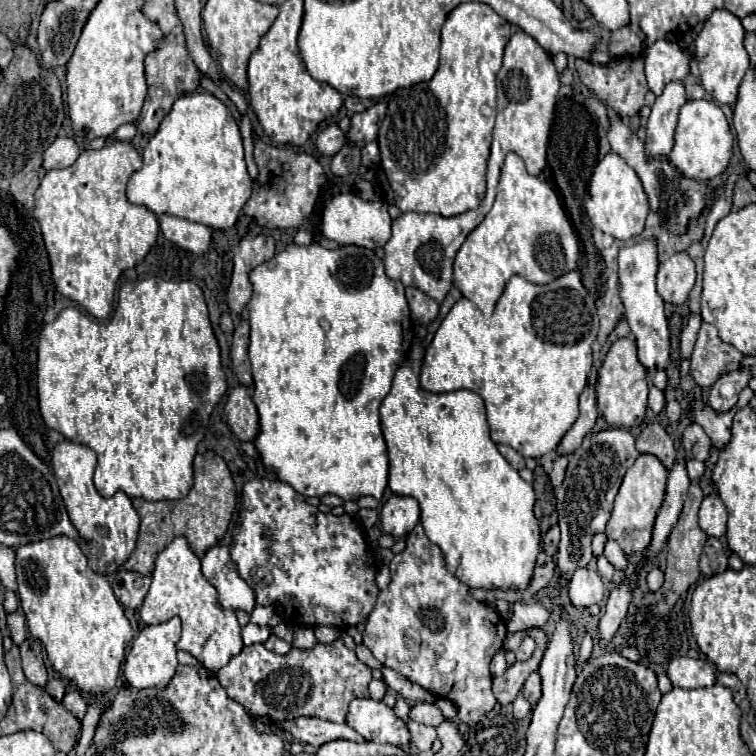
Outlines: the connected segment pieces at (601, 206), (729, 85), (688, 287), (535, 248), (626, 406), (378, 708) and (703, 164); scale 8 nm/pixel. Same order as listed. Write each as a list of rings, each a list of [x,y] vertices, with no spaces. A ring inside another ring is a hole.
[[[608,153],[596,165],[588,185],[588,198],[586,200],[586,215],[592,221],[592,238],[598,249],[608,249],[608,245],[616,239],[632,239],[644,231],[644,221],[648,215],[648,197],[642,189],[642,183],[632,167],[624,163],[622,157],[616,153]],[[608,235],[612,237],[608,237]]]
[[[716,9],[710,19],[704,23],[700,35],[694,41],[694,57],[700,67],[700,79],[702,87],[718,101],[732,105],[738,95],[738,87],[742,83],[742,77],[748,69],[748,53],[742,45],[744,41],[744,27],[736,15],[724,9]]]
[[[686,251],[670,255],[658,269],[658,293],[666,303],[680,305],[688,299],[696,281],[694,261]]]
[[[508,153],[502,177],[498,183],[498,193],[494,207],[484,217],[484,221],[466,237],[464,245],[456,253],[454,259],[454,285],[460,293],[470,299],[484,315],[492,315],[498,297],[504,291],[506,281],[512,275],[520,275],[532,283],[550,283],[568,271],[577,269],[579,256],[579,239],[574,235],[574,229],[562,209],[562,203],[554,189],[539,176],[528,175],[524,161],[516,153]]]
[[[628,337],[618,339],[600,371],[598,371],[598,383],[596,383],[596,395],[598,395],[598,409],[602,411],[604,419],[612,425],[612,427],[636,427],[644,421],[646,415],[646,407],[648,407],[648,371],[646,367],[640,363],[638,359],[638,351],[636,351],[636,343]]]
[[[370,697],[354,699],[350,703],[346,723],[366,741],[390,743],[398,747],[412,743],[408,723],[400,719],[384,701],[376,701]]]
[[[686,101],[680,109],[678,127],[676,127],[676,143],[670,151],[670,163],[688,179],[710,181],[718,177],[732,159],[734,135],[730,125],[722,113],[722,109],[712,101]]]

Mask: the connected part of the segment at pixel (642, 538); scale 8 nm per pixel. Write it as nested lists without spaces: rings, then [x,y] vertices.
[[[640,455],[634,461],[634,465],[626,471],[614,501],[612,517],[606,527],[608,539],[614,539],[626,555],[638,555],[648,549],[648,543],[652,541],[652,527],[658,515],[658,509],[664,501],[666,477],[668,477],[668,469],[654,455]]]

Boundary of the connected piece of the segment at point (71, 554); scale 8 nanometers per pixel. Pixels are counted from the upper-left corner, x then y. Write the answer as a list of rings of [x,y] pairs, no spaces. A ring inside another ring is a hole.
[[[60,535],[18,547],[16,577],[28,629],[44,643],[52,667],[90,695],[112,689],[132,639],[132,627],[110,583],[88,567],[78,543]]]

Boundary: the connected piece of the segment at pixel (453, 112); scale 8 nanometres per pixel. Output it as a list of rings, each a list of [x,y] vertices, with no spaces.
[[[460,3],[446,17],[442,27],[440,67],[436,75],[428,83],[400,89],[390,99],[386,119],[380,125],[378,145],[382,169],[392,191],[392,203],[402,213],[416,211],[456,217],[480,205],[486,193],[486,159],[490,155],[496,117],[496,73],[500,71],[504,47],[510,37],[510,23],[492,7],[486,3]]]

